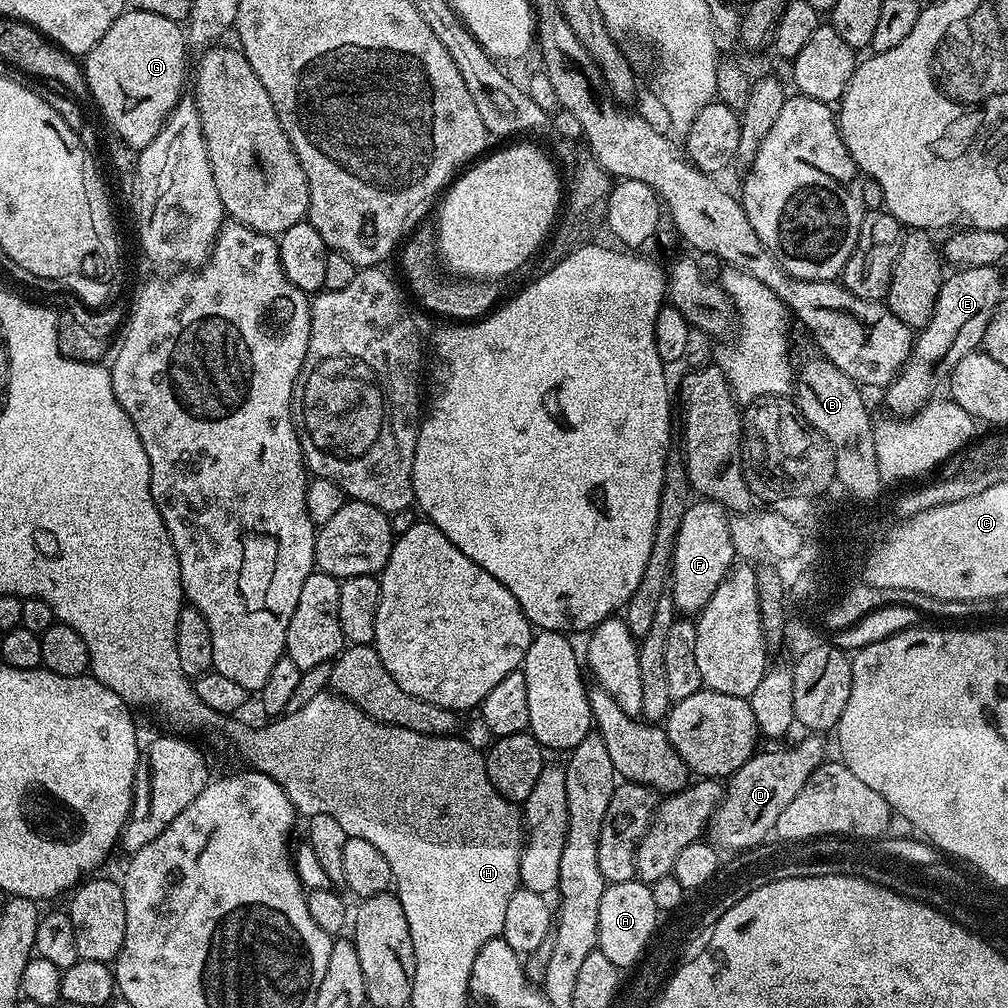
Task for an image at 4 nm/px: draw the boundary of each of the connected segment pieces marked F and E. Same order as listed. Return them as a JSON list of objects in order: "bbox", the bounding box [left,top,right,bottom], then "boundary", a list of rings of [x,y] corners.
[{"bbox":[670,498,737,613],"boundary":[[[700,498],[689,503],[676,535],[676,549],[672,554],[670,595],[677,613],[700,613],[706,602],[710,602],[714,590],[718,590],[726,574],[733,568],[737,555],[728,522],[724,505],[717,501]]]},{"bbox":[883,264,1005,418],"boundary":[[[983,264],[977,268],[953,271],[940,288],[938,302],[930,322],[915,333],[912,350],[904,369],[883,389],[884,404],[896,418],[915,417],[936,387],[951,376],[954,366],[983,345],[986,326],[1005,295],[999,267]]]}]

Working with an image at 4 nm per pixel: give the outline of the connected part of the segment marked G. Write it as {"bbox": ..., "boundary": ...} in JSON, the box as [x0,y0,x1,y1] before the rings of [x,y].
{"bbox":[83,10,190,150],"boundary":[[[125,10],[102,34],[102,38],[83,57],[84,77],[88,79],[91,99],[96,99],[102,115],[117,132],[119,139],[135,150],[150,146],[162,130],[169,114],[176,109],[176,103],[185,95],[184,59],[190,55],[186,43],[186,32],[177,21],[159,14]]]}

